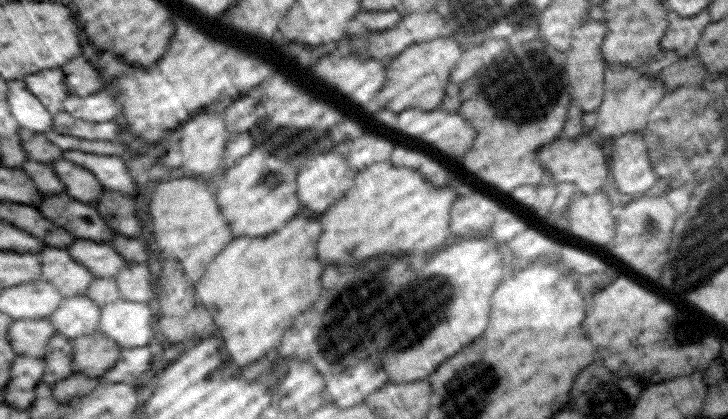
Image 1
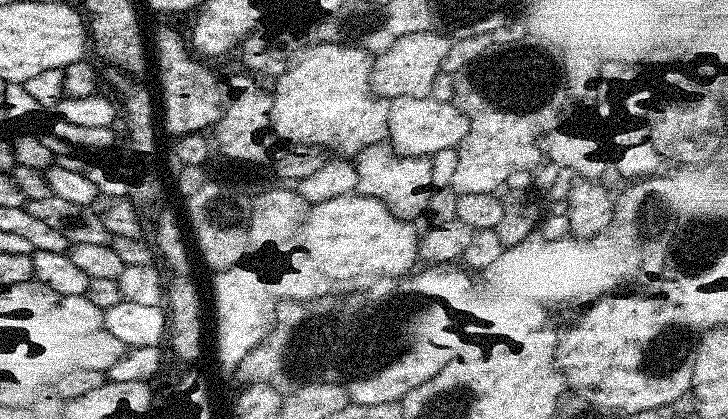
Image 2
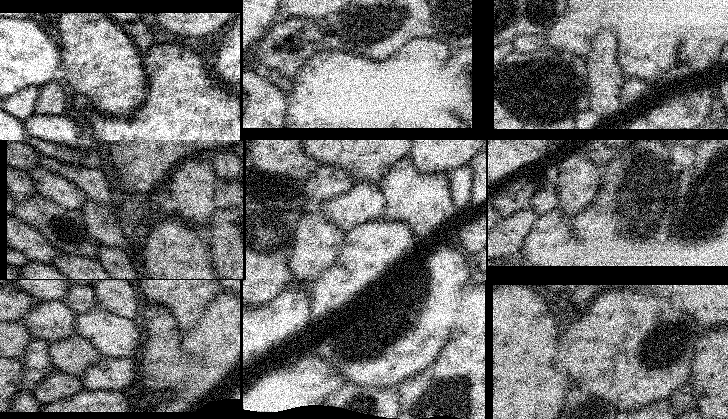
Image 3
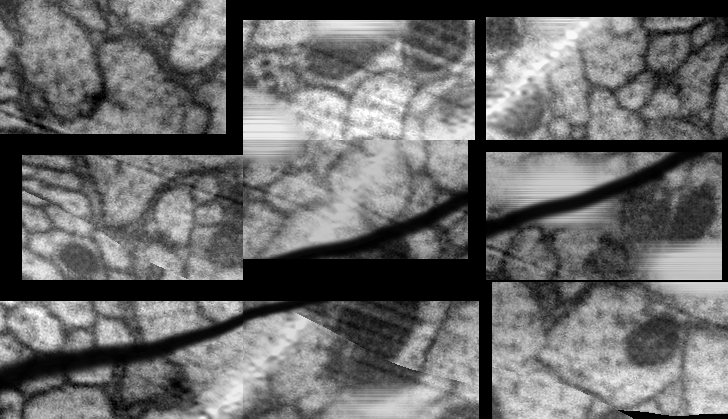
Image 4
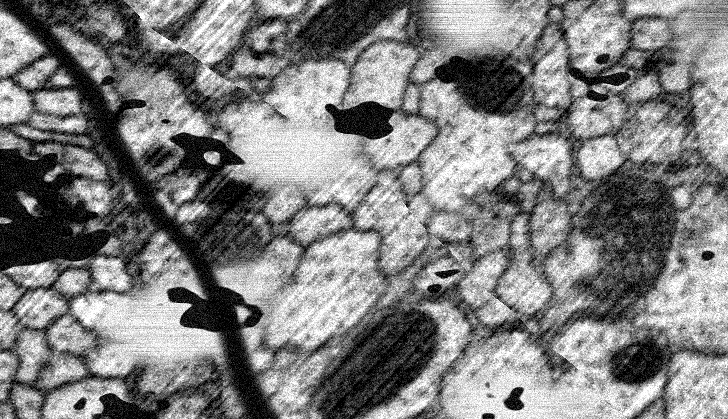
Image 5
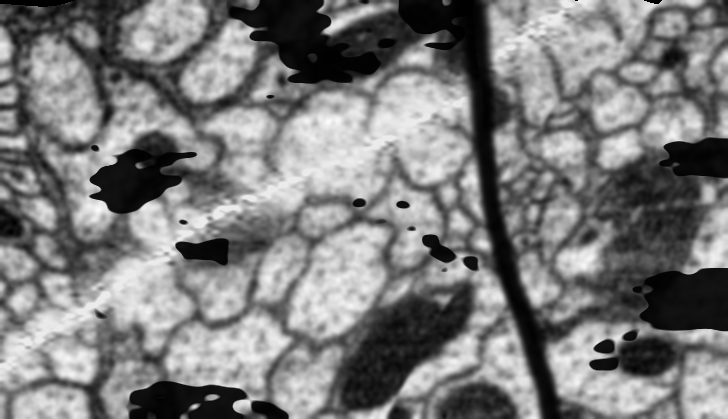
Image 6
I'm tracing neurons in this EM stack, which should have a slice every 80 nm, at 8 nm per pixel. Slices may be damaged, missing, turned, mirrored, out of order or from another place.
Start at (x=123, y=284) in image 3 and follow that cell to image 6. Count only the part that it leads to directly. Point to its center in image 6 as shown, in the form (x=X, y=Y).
(x=58, y=288)

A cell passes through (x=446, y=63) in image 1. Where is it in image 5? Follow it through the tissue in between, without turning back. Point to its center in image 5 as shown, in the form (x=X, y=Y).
(x=379, y=80)

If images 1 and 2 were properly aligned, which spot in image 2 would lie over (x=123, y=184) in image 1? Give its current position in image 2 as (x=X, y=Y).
(x=134, y=195)

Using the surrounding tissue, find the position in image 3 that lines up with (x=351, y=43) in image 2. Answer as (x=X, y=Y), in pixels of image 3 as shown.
(x=364, y=43)

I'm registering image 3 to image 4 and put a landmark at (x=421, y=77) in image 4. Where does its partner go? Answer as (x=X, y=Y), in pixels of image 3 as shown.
(x=446, y=50)

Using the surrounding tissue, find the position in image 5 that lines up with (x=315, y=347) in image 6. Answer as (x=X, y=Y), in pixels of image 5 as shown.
(x=287, y=367)

